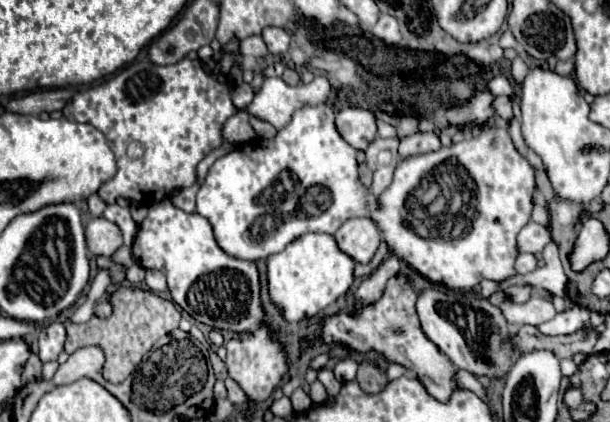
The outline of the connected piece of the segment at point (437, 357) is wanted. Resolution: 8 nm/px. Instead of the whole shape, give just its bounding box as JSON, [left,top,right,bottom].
[318,273,460,403]

